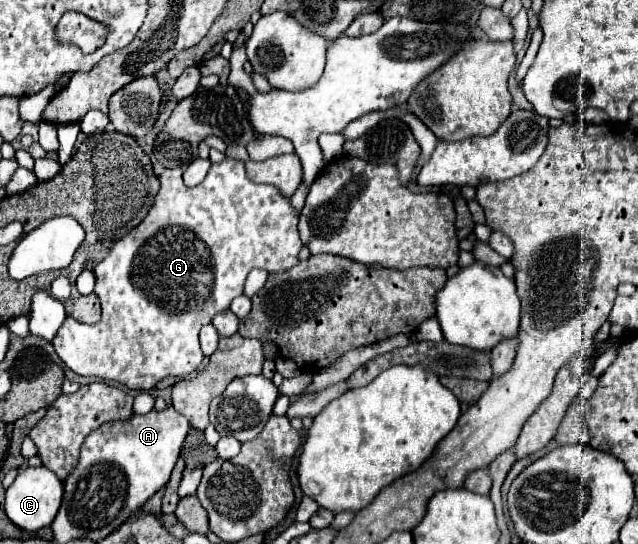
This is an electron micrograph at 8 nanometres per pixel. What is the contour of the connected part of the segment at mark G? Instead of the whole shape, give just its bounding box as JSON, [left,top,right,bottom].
[52,160,304,390]

